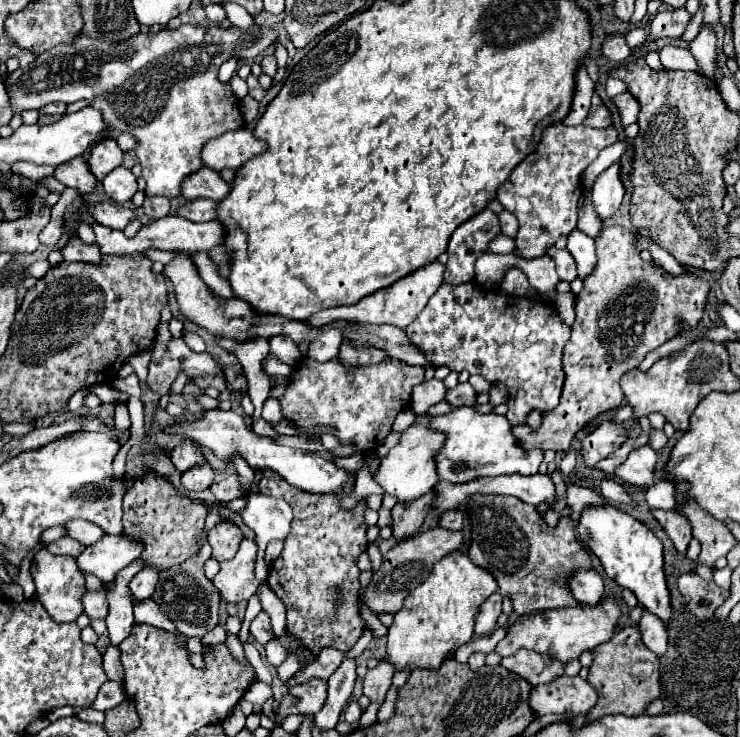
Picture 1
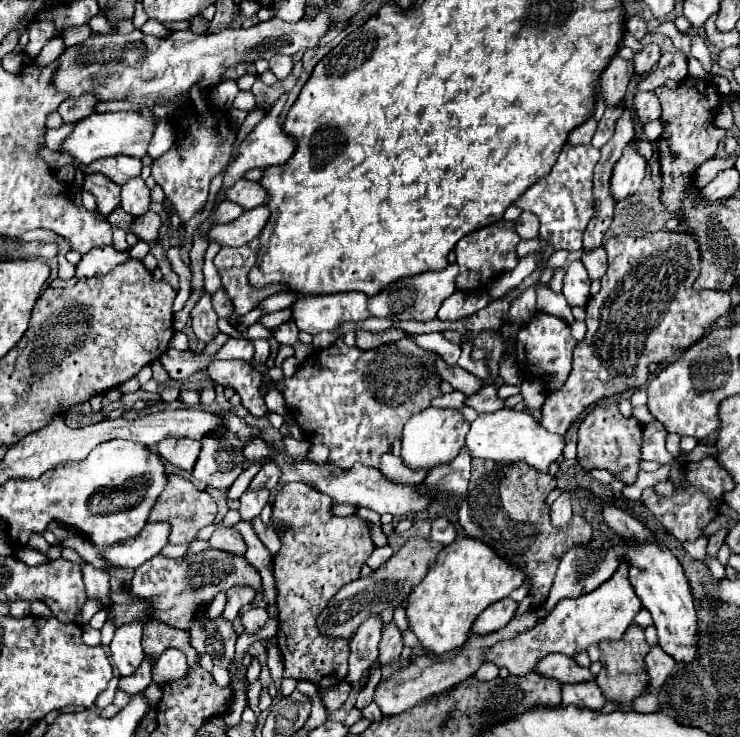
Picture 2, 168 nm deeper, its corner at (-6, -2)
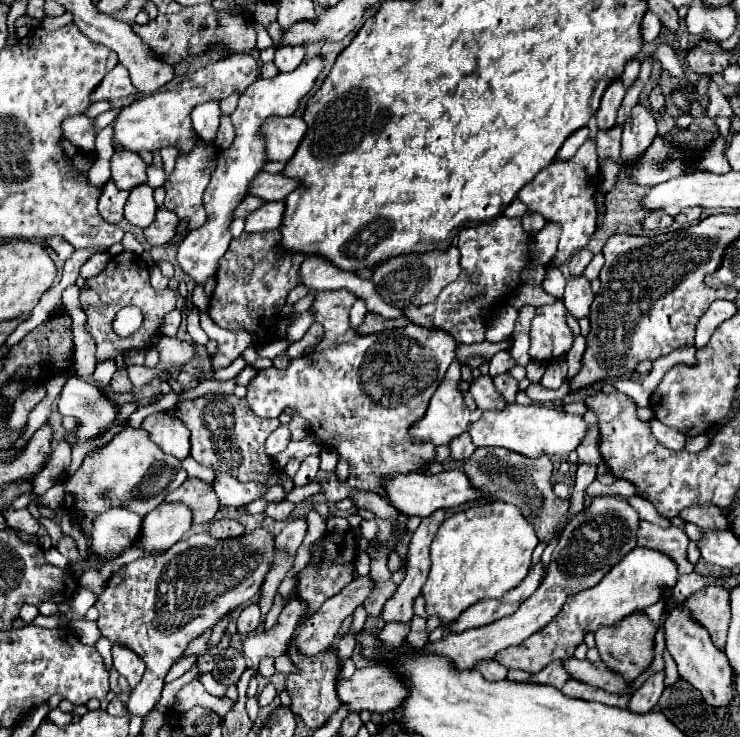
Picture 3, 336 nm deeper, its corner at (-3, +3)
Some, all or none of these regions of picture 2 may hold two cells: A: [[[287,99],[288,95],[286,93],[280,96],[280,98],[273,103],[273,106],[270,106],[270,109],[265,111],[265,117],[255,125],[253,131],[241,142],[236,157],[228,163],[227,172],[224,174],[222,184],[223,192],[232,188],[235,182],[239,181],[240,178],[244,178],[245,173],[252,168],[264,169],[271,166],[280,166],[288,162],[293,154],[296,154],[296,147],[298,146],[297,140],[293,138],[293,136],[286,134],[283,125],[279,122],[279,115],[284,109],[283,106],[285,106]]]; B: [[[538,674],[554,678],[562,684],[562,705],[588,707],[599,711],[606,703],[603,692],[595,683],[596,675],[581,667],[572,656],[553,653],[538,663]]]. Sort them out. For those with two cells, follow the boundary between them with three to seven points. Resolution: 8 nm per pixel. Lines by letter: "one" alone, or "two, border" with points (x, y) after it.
A: one
B: two, border (594, 681), (591, 679), (589, 681), (564, 683), (562, 685)

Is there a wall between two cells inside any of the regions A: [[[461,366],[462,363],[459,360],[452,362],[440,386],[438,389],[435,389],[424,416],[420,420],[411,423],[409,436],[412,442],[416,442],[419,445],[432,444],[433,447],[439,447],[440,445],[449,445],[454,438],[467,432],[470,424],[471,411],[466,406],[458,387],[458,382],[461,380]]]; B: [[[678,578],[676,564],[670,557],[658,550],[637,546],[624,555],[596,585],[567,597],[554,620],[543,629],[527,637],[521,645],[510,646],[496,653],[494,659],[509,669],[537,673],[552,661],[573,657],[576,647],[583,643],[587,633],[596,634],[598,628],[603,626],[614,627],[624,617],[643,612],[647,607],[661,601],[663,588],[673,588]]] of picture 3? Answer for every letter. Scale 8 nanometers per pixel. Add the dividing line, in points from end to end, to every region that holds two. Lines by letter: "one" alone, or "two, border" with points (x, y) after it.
A: one
B: one

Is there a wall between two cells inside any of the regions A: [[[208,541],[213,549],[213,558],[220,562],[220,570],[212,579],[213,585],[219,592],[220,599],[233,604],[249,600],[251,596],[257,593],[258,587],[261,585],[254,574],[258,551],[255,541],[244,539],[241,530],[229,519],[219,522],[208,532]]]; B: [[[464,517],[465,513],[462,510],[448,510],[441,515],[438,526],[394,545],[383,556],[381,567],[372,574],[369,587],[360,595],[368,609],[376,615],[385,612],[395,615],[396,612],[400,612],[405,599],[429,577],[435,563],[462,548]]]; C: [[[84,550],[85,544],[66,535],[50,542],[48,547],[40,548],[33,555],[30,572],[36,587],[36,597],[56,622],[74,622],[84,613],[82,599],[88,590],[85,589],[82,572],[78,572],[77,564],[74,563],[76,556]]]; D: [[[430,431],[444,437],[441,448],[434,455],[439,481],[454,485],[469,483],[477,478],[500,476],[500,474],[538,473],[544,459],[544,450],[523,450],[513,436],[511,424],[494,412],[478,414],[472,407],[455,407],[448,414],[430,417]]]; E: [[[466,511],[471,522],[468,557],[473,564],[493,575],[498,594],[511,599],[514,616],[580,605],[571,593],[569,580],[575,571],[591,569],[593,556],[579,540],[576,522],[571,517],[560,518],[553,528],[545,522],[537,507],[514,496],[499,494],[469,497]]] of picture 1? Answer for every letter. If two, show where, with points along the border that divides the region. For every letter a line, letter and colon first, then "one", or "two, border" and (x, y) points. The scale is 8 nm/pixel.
A: two, border (244, 539), (231, 557), (220, 562)
B: two, border (438, 526), (450, 529), (461, 530)
C: two, border (46, 549), (53, 553), (66, 554), (74, 558)
D: one
E: one

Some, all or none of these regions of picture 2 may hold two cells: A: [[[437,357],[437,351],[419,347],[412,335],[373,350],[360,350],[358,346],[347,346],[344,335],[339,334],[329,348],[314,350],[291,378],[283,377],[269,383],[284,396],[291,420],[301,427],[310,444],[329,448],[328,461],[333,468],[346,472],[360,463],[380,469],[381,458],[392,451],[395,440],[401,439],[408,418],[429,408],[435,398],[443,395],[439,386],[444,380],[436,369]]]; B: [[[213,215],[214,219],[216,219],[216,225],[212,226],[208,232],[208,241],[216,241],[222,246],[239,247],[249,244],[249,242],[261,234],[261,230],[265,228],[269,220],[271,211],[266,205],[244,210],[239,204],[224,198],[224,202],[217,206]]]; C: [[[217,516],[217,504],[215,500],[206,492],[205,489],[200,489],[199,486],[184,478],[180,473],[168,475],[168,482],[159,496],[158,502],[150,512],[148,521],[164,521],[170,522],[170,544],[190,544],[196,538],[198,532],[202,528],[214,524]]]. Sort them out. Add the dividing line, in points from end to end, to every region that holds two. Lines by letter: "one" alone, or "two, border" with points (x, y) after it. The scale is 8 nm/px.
A: one
B: two, border (245, 211), (232, 221), (216, 223)
C: one

